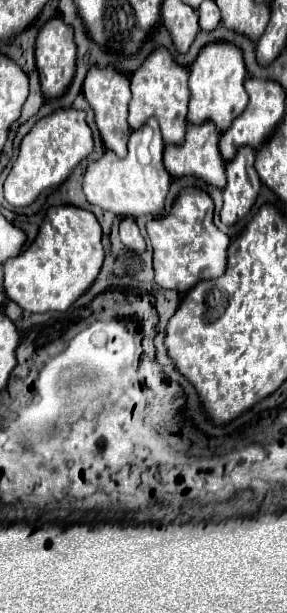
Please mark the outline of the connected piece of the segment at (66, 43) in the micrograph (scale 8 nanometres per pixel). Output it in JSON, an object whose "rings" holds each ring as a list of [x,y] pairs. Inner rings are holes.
{"rings":[[[51,18],[37,36],[35,62],[45,98],[59,98],[75,76],[73,28],[61,18]]]}

